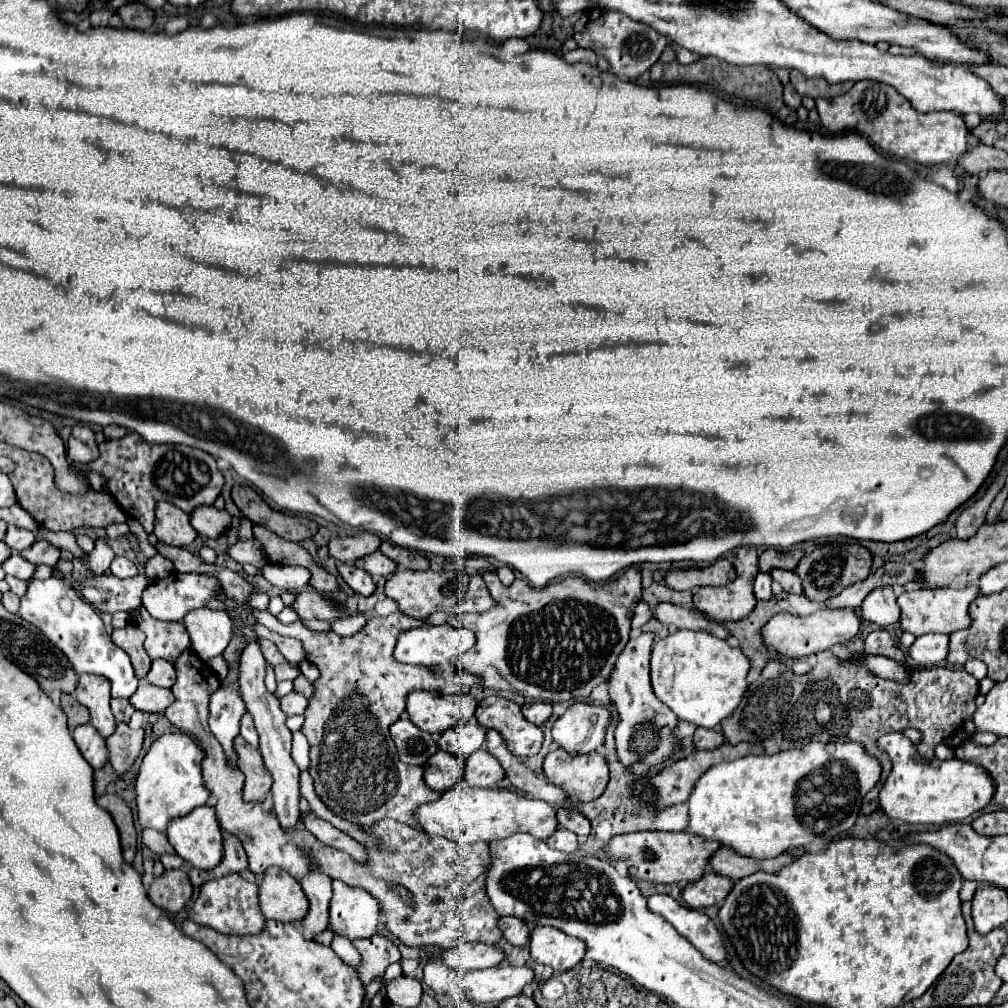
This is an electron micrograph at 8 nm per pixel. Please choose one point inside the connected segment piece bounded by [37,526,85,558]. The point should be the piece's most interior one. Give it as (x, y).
(63, 540)

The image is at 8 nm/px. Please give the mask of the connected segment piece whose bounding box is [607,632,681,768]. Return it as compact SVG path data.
M643 632L639 638L631 638L617 658L615 670L609 676L609 700L617 708L619 720L615 724L615 746L617 758L625 768L631 768L633 762L645 760L645 754L655 752L655 766L669 762L677 752L681 752L681 744L675 740L677 716L665 706L653 692L649 680L649 656L653 646L653 634Z

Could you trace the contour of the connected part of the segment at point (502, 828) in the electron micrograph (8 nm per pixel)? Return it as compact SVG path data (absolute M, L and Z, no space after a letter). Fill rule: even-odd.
M457 784L443 792L439 800L417 808L417 820L427 834L441 836L457 844L493 842L517 832L529 832L535 838L547 840L557 830L557 810L547 802L527 798L511 790L475 788L467 784ZM493 818L499 822L497 828L493 828Z

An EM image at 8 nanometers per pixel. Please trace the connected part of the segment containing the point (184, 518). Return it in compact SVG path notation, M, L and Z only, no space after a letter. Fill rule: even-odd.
M161 502L157 504L157 518L155 518L155 532L159 542L171 544L171 546L189 546L197 532L189 524L189 514L185 514L181 508Z

